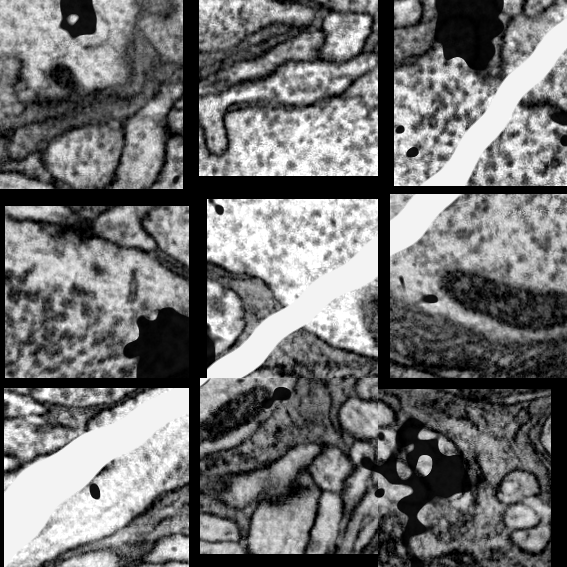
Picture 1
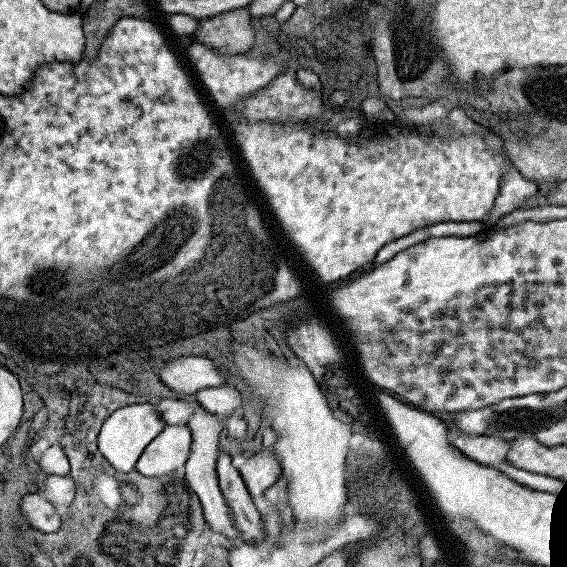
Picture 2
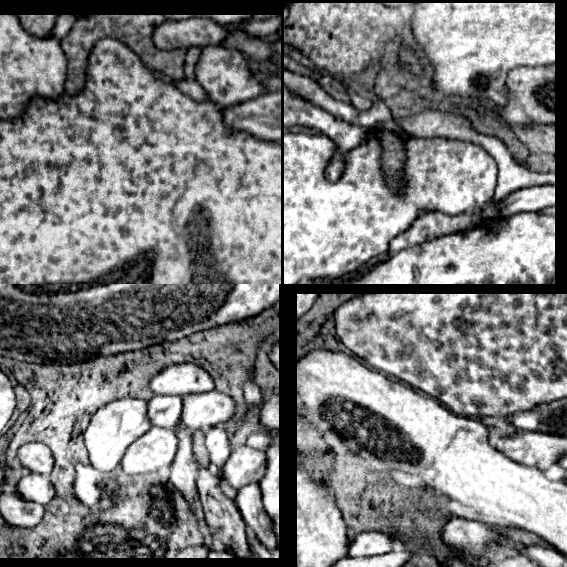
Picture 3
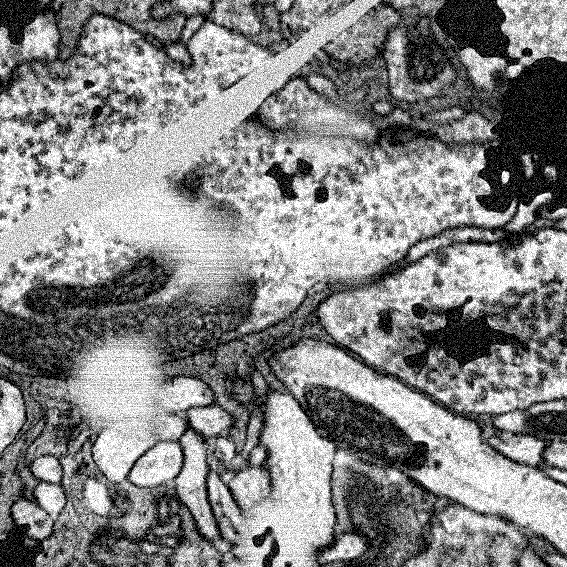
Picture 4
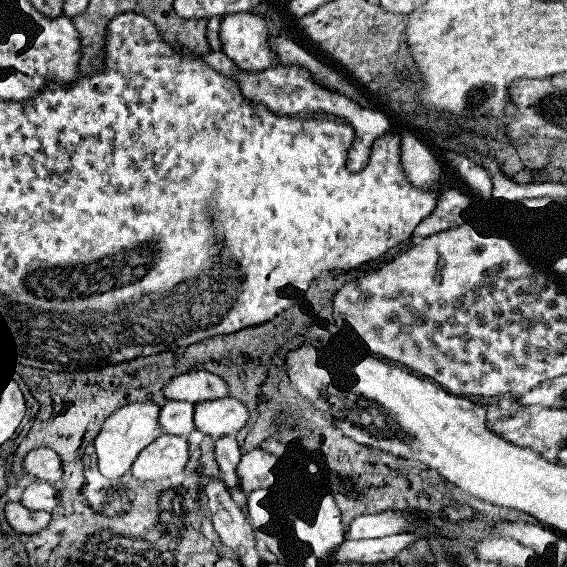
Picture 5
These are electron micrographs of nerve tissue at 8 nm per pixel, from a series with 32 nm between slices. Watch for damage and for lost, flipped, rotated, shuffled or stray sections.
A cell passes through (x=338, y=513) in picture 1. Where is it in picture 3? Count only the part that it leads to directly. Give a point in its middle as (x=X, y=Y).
(x=249, y=501)

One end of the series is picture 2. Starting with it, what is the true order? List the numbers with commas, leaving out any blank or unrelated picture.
2, 4, 3, 5, 1

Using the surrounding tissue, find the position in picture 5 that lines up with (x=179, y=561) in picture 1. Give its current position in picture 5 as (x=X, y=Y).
(x=408, y=533)

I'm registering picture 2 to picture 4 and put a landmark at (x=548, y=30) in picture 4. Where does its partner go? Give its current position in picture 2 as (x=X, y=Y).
(x=527, y=30)

